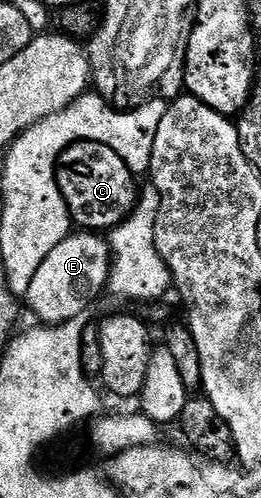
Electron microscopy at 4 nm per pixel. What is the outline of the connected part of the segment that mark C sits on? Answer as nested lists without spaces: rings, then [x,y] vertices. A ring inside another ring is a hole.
[[[91,140],[70,145],[59,154],[53,171],[62,195],[66,197],[71,221],[82,230],[109,230],[123,224],[134,209],[136,176],[128,170],[124,158],[120,158],[116,150],[106,152],[108,146],[94,148],[94,145],[96,142]],[[66,156],[70,156],[70,160],[66,160]]]

